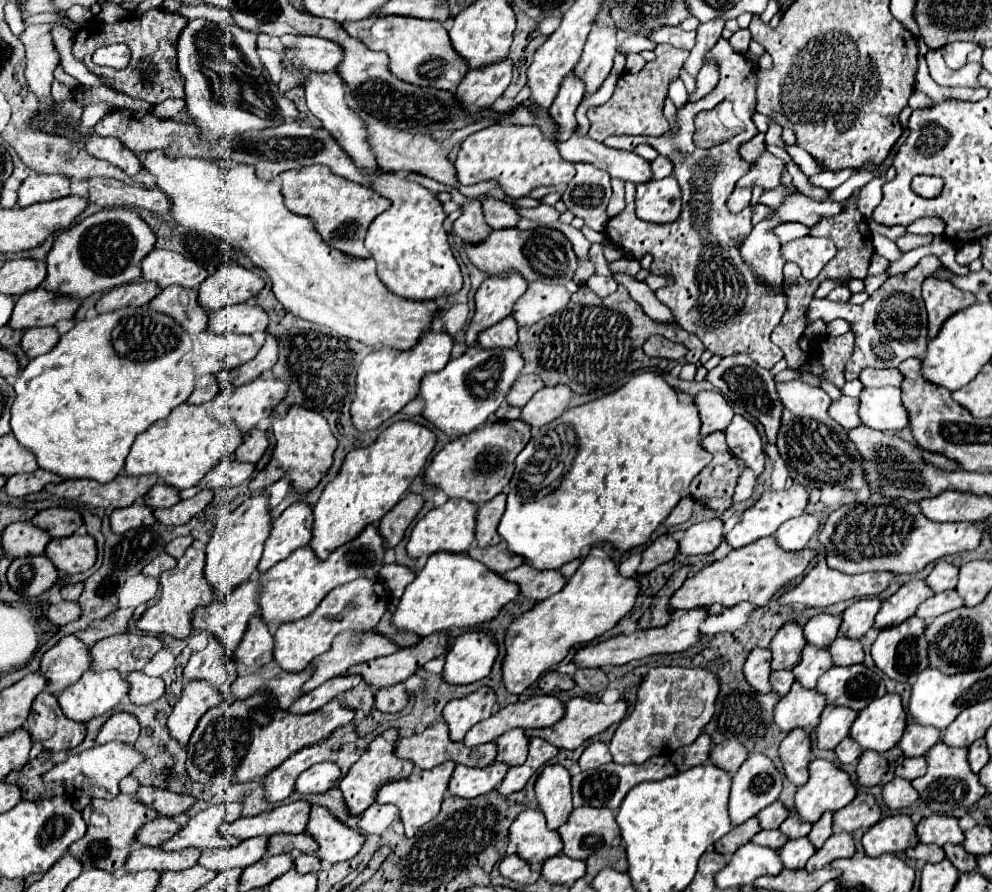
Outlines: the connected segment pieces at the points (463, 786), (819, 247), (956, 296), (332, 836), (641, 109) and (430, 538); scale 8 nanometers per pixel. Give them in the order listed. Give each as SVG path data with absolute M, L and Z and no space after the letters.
M491 763L489 767L483 767L483 769L469 769L469 767L457 765L453 771L453 777L449 779L449 793L465 799L485 795L501 783L505 773L507 773L507 765L503 763Z
M801 237L791 243L783 245L783 257L797 263L801 267L801 273L807 275L807 279L815 279L819 271L827 265L829 259L835 257L837 247L829 239L817 239L817 237Z
M929 277L923 283L923 301L929 317L929 339L933 339L945 319L975 303L975 295L957 289L951 281Z
M313 807L309 813L307 829L319 845L317 857L323 863L341 863L355 857L363 845L363 835L345 827L325 807Z
M657 45L655 49L657 59L649 61L643 71L637 75L633 73L623 73L617 81L613 97L601 105L601 107L591 107L587 111L587 117L591 121L589 137L595 141L603 141L609 135L665 135L669 131L669 123L663 117L663 101L667 97L667 87L669 83L679 77L679 69L689 57L689 51L671 47L671 45Z
M449 499L445 505L431 509L413 527L411 539L407 543L407 555L411 559L419 559L419 557L431 557L433 553L441 553L441 551L467 553L467 549L475 539L475 515L477 515L477 505L461 499Z

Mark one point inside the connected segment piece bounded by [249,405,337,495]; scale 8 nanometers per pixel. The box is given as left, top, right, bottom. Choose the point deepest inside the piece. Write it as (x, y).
(305, 445)

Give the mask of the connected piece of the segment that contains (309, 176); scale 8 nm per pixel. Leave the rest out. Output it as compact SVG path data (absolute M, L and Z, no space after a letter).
M311 165L285 171L279 177L283 183L281 193L285 197L287 209L291 213L309 215L315 231L323 237L327 245L335 247L341 253L349 253L349 257L363 257L363 259L371 257L371 253L363 245L363 239L371 221L391 205L389 199L377 195L375 191L355 181L345 181L343 177L337 177L325 165Z

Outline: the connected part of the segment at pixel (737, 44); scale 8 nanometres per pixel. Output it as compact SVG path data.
M739 29L739 31L733 33L733 37L729 39L729 43L731 43L731 47L733 47L735 53L747 53L749 41L751 41L749 29Z

